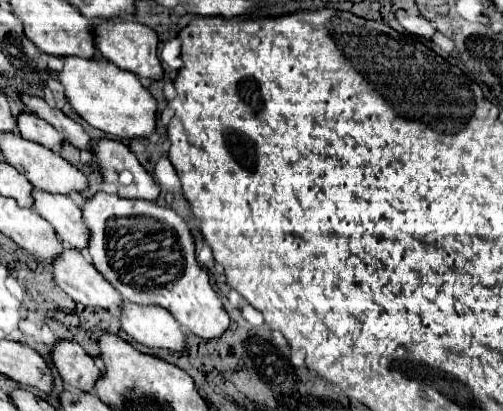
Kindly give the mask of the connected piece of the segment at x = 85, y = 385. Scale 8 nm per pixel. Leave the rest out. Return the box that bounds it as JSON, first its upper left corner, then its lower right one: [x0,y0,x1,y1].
[53,341,103,393]

